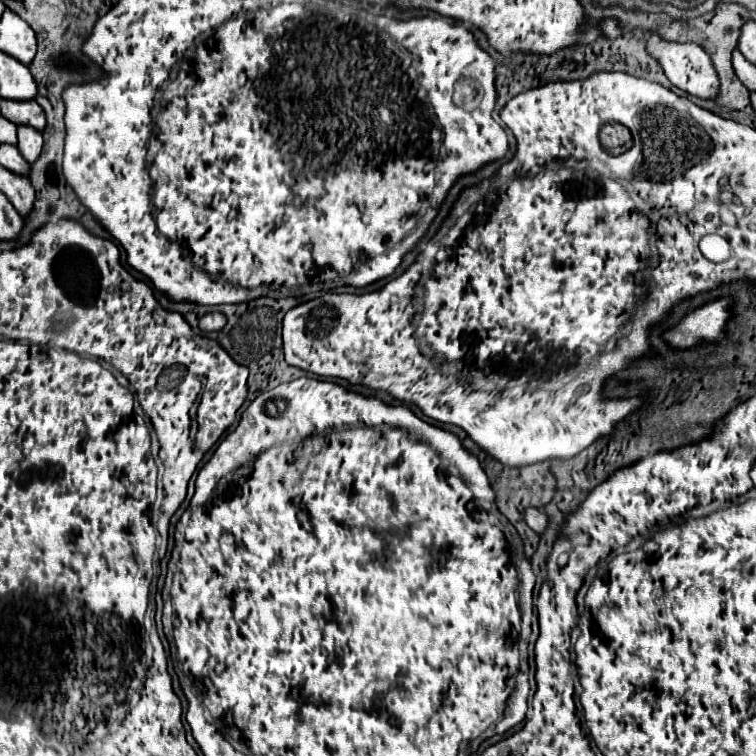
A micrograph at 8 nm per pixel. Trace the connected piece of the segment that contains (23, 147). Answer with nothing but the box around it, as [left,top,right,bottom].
[17,125,43,163]

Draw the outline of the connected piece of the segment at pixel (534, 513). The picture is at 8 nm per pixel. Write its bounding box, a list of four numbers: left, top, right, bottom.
[521,507,547,533]

